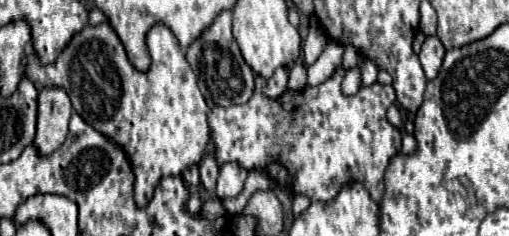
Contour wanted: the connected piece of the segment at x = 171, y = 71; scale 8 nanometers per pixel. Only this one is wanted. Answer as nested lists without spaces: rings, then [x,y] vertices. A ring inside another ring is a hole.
[[[109,22],[97,24],[97,26],[85,26],[79,34],[71,38],[71,42],[61,50],[55,62],[43,64],[41,58],[33,52],[25,60],[25,76],[35,82],[37,88],[63,88],[67,96],[71,98],[73,108],[79,112],[79,116],[91,124],[101,134],[109,136],[113,142],[117,142],[129,156],[135,172],[135,202],[139,208],[145,208],[149,200],[153,198],[155,186],[163,176],[177,176],[187,166],[197,164],[209,144],[209,122],[207,112],[209,106],[197,86],[197,78],[185,60],[185,52],[181,50],[177,38],[165,24],[155,24],[147,32],[146,44],[151,52],[151,68],[147,72],[139,72],[131,66],[131,62],[125,56],[125,48],[111,28]]]

